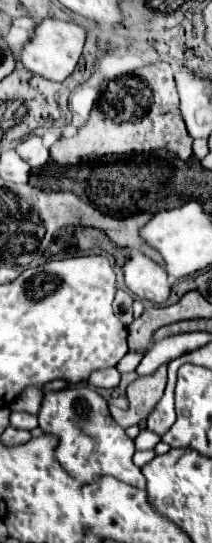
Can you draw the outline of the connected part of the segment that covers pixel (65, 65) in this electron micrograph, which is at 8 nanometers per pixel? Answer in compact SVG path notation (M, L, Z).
M42 19L40 23L36 23L32 39L24 45L24 49L20 53L20 63L34 75L40 75L40 77L52 79L52 81L64 81L74 71L74 67L82 55L84 37L86 37L84 29L72 21Z

